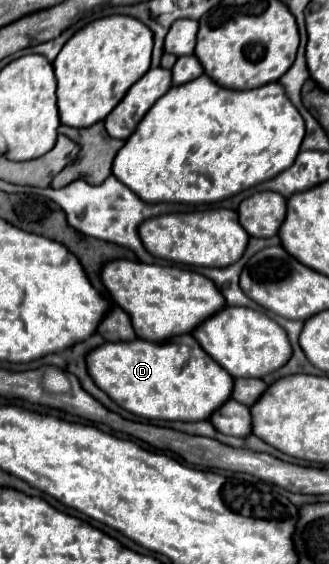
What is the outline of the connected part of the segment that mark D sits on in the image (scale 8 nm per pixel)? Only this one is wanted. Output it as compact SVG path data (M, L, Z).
M192 334L168 342L104 342L86 354L86 368L94 384L104 390L120 408L148 420L208 420L232 394L232 376L200 350Z

